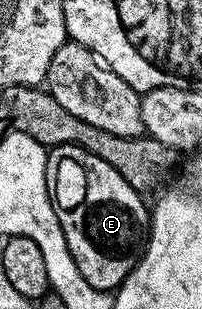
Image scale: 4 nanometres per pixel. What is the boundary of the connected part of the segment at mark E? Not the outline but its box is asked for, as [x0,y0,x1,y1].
[46,144,151,293]

